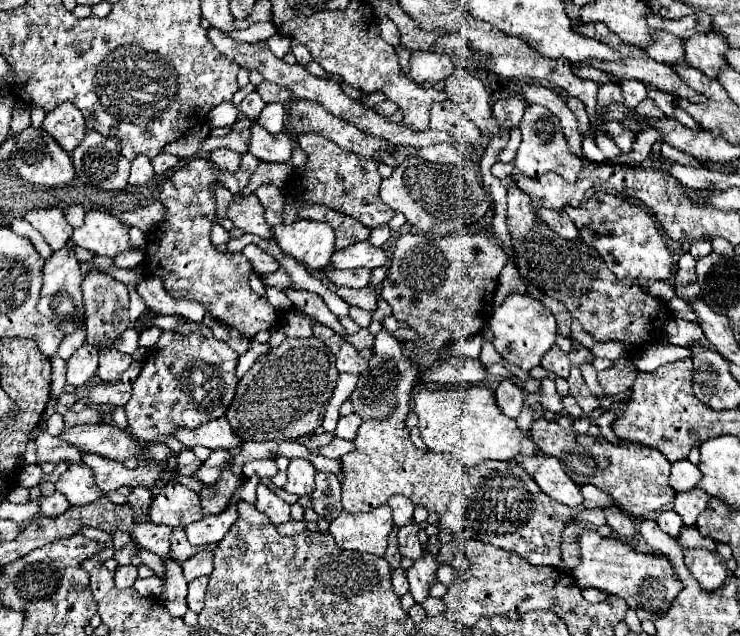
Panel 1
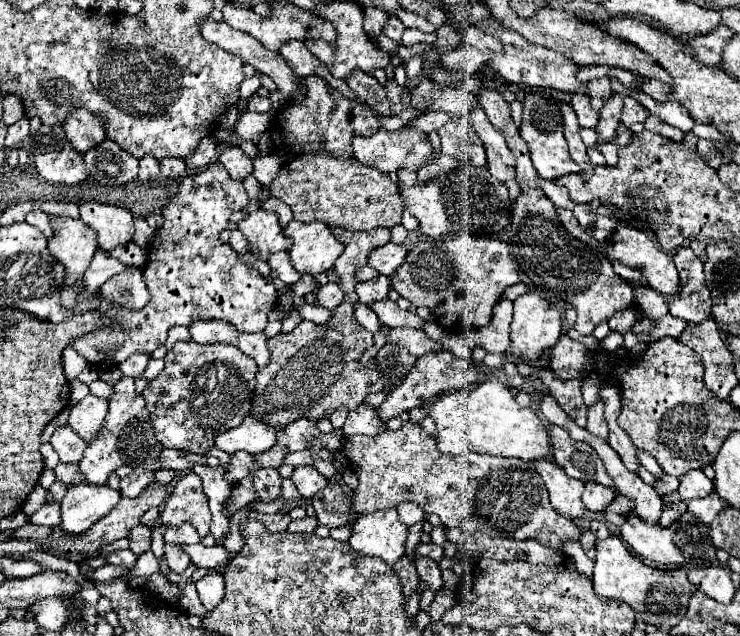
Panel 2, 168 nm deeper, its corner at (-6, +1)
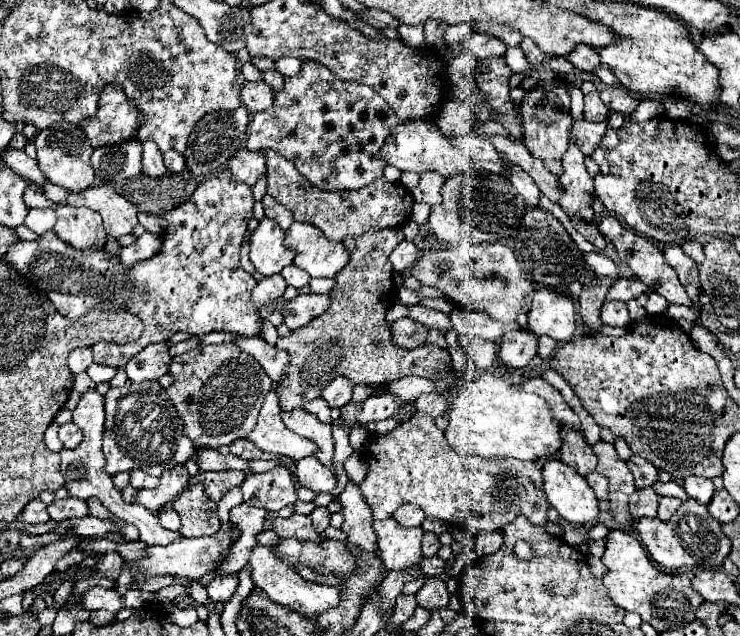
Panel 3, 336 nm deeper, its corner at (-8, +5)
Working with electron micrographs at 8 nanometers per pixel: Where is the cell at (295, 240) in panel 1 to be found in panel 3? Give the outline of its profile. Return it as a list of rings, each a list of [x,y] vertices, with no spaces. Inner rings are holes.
[[[292,223],[284,243],[296,251],[294,265],[308,271],[310,277],[336,277],[348,263],[344,245],[328,241],[318,227],[308,223]]]

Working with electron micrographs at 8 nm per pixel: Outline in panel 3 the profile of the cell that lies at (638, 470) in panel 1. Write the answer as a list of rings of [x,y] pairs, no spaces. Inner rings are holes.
[[[564,427],[562,437],[564,437],[564,445],[558,453],[560,461],[566,463],[568,467],[572,467],[574,471],[578,471],[580,475],[594,471],[598,465],[598,459],[594,455],[594,451],[588,447],[588,443],[584,443],[580,433],[574,431],[572,427]]]

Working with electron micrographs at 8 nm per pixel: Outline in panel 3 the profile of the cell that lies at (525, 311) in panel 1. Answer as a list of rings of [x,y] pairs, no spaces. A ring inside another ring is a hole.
[[[550,289],[534,291],[526,331],[538,337],[548,335],[556,341],[568,341],[576,331],[576,307],[572,297]]]

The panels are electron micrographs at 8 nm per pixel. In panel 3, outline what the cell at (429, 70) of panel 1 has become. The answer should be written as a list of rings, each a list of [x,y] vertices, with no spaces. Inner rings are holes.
[[[474,33],[464,41],[464,51],[474,55],[476,59],[488,59],[488,57],[502,57],[506,51],[506,45],[486,33]]]

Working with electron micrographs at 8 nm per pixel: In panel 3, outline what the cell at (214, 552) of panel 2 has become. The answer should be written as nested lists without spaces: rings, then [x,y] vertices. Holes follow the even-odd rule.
[[[254,545],[254,547],[250,549],[248,565],[250,565],[250,575],[252,575],[252,581],[254,581],[254,587],[262,589],[272,601],[282,603],[282,605],[288,605],[288,607],[292,607],[292,609],[298,609],[298,611],[304,613],[306,617],[318,615],[318,613],[322,613],[322,611],[326,611],[326,609],[330,609],[330,607],[336,607],[338,601],[340,601],[336,587],[310,583],[310,581],[302,579],[298,573],[284,569],[284,563],[278,561],[278,559],[272,555],[272,549],[270,549],[270,547]]]

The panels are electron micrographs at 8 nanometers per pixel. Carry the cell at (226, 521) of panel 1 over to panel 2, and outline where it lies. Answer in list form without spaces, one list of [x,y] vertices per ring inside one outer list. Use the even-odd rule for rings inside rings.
[[[188,523],[186,525],[180,525],[180,527],[172,527],[172,525],[166,525],[164,527],[164,539],[168,541],[168,543],[188,543],[188,545],[192,545],[192,543],[198,543],[200,541],[200,537],[196,535],[196,531],[194,531],[194,527],[190,527]]]

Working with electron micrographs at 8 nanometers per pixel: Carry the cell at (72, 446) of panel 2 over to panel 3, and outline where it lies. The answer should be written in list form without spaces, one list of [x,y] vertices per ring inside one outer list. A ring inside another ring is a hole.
[[[72,421],[66,423],[66,425],[60,425],[60,431],[58,431],[58,437],[60,441],[64,443],[66,449],[76,449],[82,441],[82,431],[80,427],[76,427]]]

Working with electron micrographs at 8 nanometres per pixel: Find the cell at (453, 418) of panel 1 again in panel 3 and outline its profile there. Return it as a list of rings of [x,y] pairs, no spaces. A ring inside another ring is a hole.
[[[490,371],[462,385],[444,415],[448,417],[448,427],[444,431],[446,439],[460,455],[538,461],[556,457],[562,445],[562,425],[550,415],[546,401],[508,385],[502,375]]]

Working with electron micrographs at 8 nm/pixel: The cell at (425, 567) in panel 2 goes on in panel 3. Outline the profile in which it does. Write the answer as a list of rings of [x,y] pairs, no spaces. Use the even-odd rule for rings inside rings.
[[[426,577],[424,587],[416,593],[418,605],[426,607],[426,609],[442,609],[448,607],[448,599],[450,593],[446,589],[446,579],[444,577]]]

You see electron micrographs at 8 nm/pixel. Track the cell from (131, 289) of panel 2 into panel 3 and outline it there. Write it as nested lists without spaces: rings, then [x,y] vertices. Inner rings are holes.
[[[144,233],[142,237],[138,237],[138,241],[134,245],[124,247],[120,251],[120,261],[124,263],[124,267],[134,267],[136,263],[156,255],[156,251],[160,251],[160,245],[162,245],[160,235]]]

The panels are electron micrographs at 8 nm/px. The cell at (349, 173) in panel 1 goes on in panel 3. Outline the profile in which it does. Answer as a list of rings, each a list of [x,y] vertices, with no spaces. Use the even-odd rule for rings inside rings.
[[[262,151],[266,155],[268,165],[268,195],[280,201],[294,213],[294,219],[300,223],[312,223],[324,231],[324,235],[332,241],[344,241],[346,237],[362,235],[370,227],[384,229],[384,227],[402,227],[412,209],[412,195],[400,183],[390,183],[386,177],[372,181],[368,187],[360,191],[320,191],[312,187],[304,175],[300,175],[292,161],[276,155],[274,151]]]

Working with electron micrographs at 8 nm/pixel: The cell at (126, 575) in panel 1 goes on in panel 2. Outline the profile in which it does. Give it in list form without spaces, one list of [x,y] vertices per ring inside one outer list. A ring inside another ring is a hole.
[[[124,549],[124,551],[112,551],[112,553],[108,555],[108,561],[110,561],[110,563],[116,563],[116,565],[134,567],[136,555],[134,555],[130,549]]]

